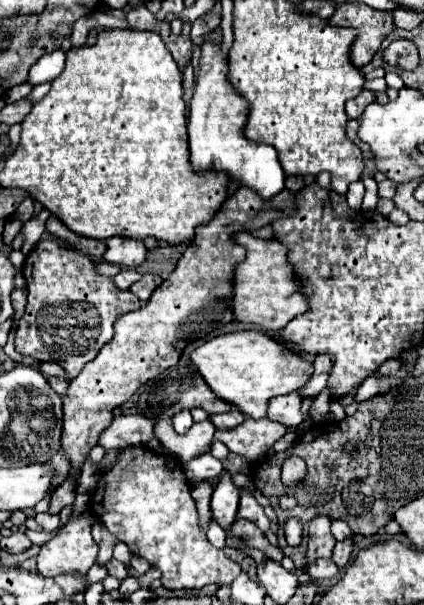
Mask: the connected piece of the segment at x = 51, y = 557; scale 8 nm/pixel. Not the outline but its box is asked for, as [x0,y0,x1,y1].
[36,515,98,577]

